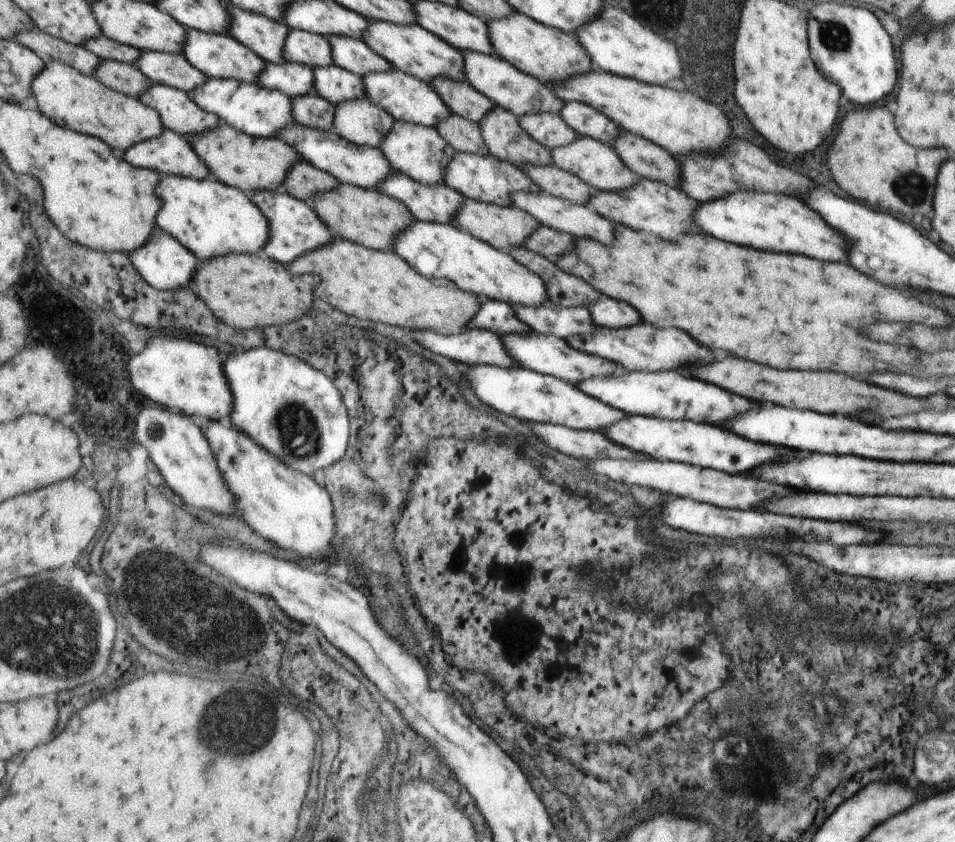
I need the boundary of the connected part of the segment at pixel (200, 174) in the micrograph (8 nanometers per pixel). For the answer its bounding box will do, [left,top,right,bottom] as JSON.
[125,128,214,180]

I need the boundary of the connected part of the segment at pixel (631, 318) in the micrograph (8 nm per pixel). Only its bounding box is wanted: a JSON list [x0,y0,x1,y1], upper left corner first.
[587,295,640,328]

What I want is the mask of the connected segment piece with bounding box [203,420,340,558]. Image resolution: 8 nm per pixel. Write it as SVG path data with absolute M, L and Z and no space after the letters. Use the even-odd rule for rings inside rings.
M206 420L203 427L228 478L228 486L232 486L232 492L240 500L240 514L258 535L280 544L282 549L298 552L302 558L320 558L336 550L339 523L333 496L326 487L312 475L292 468L229 422Z

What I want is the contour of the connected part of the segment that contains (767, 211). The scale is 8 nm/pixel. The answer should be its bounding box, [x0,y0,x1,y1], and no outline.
[692,190,846,262]

